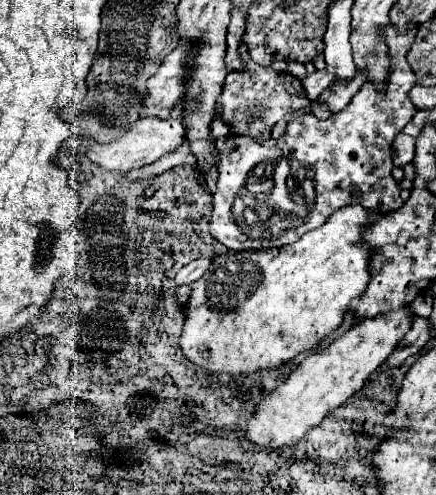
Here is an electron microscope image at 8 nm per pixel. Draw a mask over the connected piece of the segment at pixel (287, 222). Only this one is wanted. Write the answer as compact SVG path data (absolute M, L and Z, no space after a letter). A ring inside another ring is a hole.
M385 25L381 27L385 45L389 47L389 79L385 85L385 91L377 91L377 87L373 87L369 81L363 83L363 87L355 93L355 97L349 101L349 105L339 111L333 113L327 121L319 121L313 113L303 113L299 119L291 121L287 125L285 135L281 135L279 139L265 139L265 141L255 141L243 135L227 135L227 137L219 137L217 139L217 153L219 153L219 161L217 161L217 189L213 195L213 215L211 215L211 235L223 243L227 249L231 251L243 251L243 249L273 249L273 247L285 247L289 243L295 243L297 239L301 239L307 231L321 227L327 217L337 211L343 205L351 203L351 185L355 185L359 189L361 203L367 209L377 209L383 213L395 211L403 205L401 199L401 189L397 185L397 181L391 177L391 169L393 169L393 149L392 144L395 135L411 121L411 117L415 115L415 105L409 101L409 91L415 85L415 73L411 71L411 67L407 65L407 51L413 45L413 39L417 35L417 27L409 27L409 31L405 31L405 35L401 35L395 27ZM279 159L287 159L287 161L299 161L299 163L291 163L291 175L287 177L287 197L291 199L291 207L285 209L273 209L267 201L267 197L261 199L253 199L253 203L249 203L245 199L245 193L269 193L271 191L271 175L265 171L255 171L257 165L259 169L265 167L275 167L279 163Z

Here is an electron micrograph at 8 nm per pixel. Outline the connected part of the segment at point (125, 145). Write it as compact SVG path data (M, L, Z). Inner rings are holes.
M179 101L173 109L173 113L167 119L139 119L121 139L109 143L109 145L91 145L87 149L87 157L107 171L119 171L127 173L131 169L149 165L157 161L161 155L175 151L185 139L185 113L183 113L183 103Z

